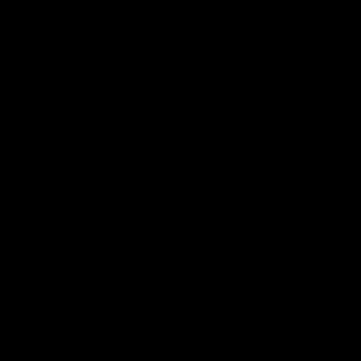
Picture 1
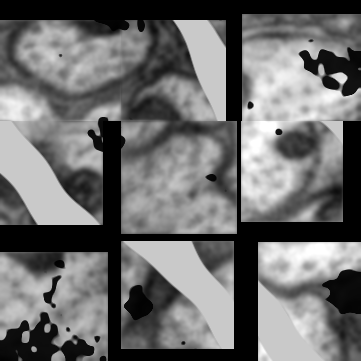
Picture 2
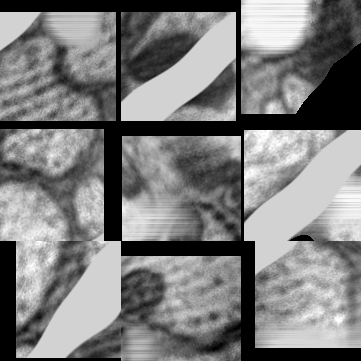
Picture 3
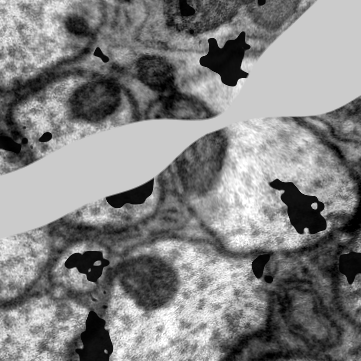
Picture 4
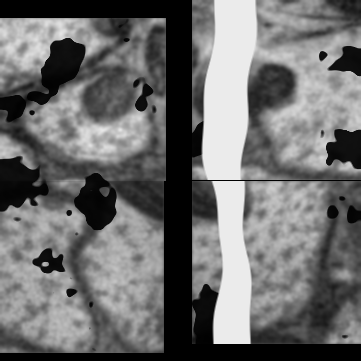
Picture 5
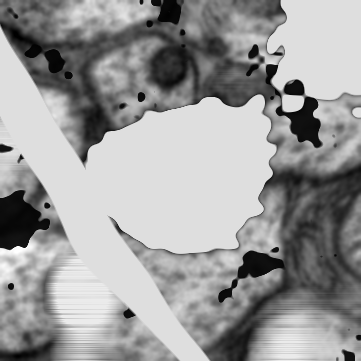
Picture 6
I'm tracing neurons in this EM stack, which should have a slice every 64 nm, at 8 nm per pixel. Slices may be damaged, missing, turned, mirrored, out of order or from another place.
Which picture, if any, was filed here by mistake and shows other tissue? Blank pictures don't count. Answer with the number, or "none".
none

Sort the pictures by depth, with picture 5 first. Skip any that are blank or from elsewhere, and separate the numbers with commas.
5, 2, 3, 4, 6

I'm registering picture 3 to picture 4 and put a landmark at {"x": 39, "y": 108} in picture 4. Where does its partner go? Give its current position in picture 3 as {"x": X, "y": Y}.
{"x": 18, "y": 137}

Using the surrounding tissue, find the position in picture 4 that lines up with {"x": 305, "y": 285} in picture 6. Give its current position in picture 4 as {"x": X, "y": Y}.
{"x": 295, "y": 333}

